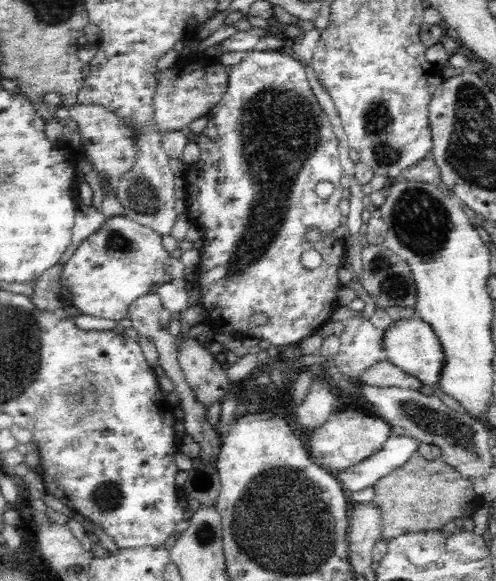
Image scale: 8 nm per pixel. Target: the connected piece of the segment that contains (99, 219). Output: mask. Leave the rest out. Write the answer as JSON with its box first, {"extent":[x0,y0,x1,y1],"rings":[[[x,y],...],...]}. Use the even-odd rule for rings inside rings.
{"extent":[58,203,105,265],"rings":[[[78,203],[78,211],[76,212],[74,226],[72,227],[72,242],[60,257],[58,263],[63,265],[70,260],[74,250],[76,250],[76,246],[84,238],[88,238],[103,223],[104,219],[105,217],[100,212],[100,209]]]}

